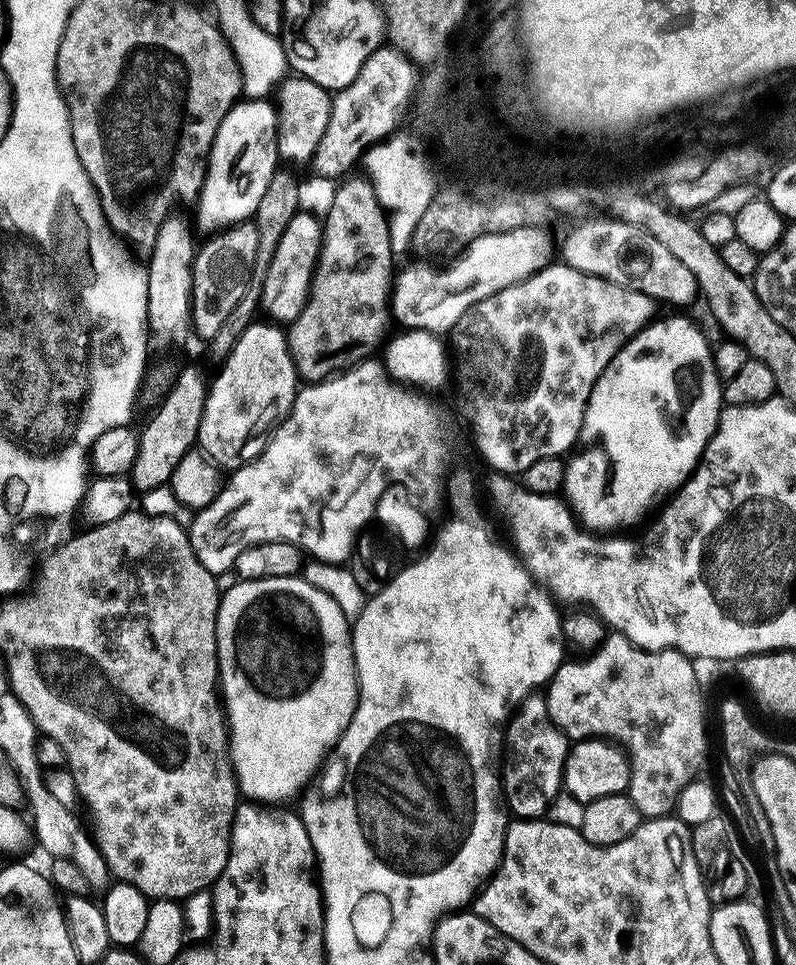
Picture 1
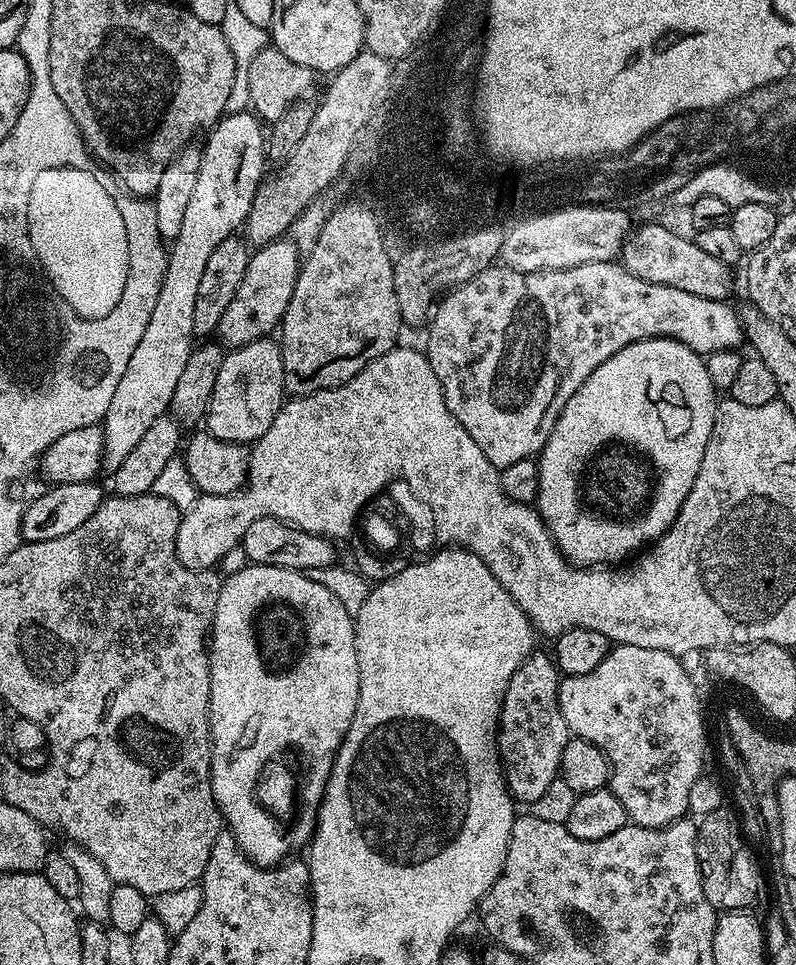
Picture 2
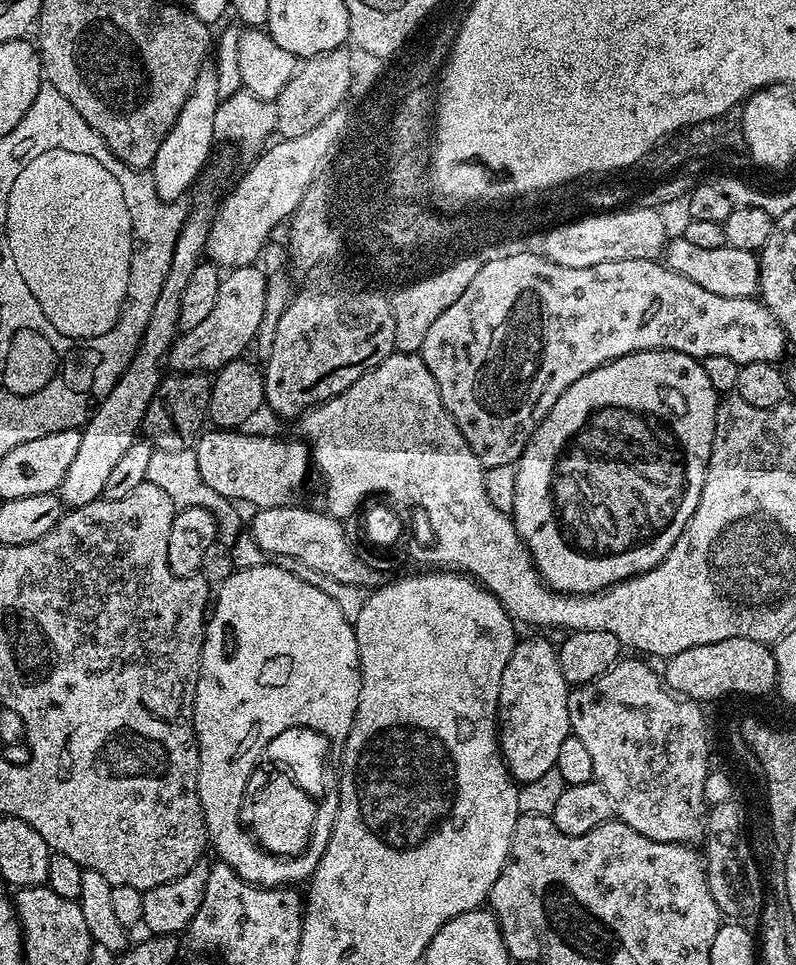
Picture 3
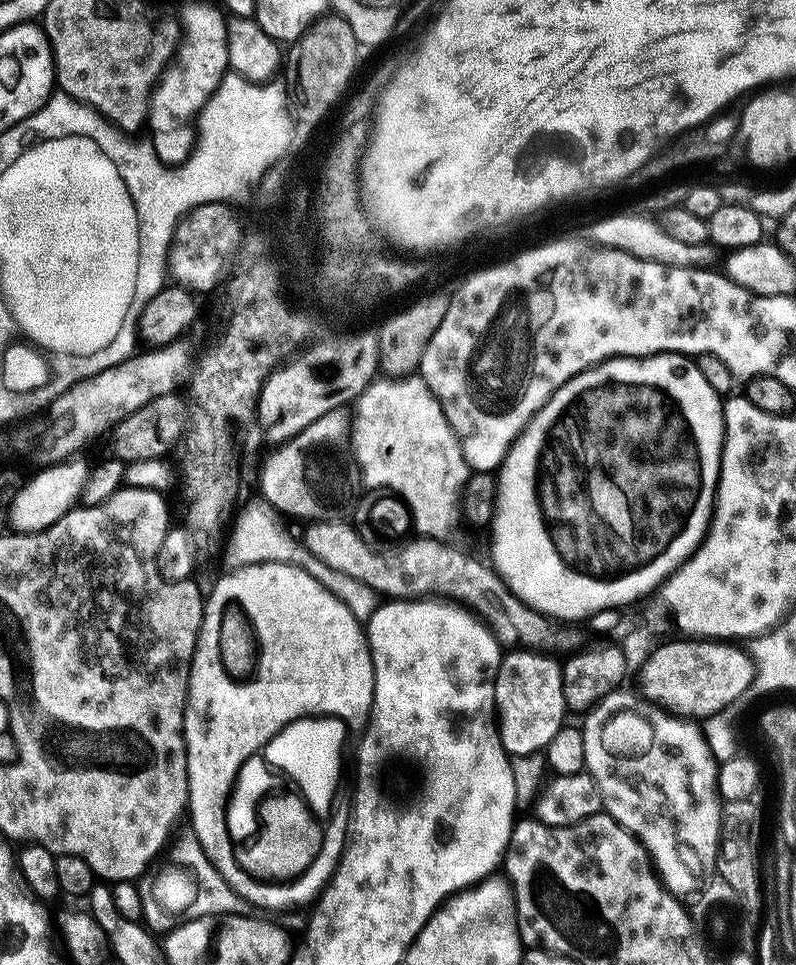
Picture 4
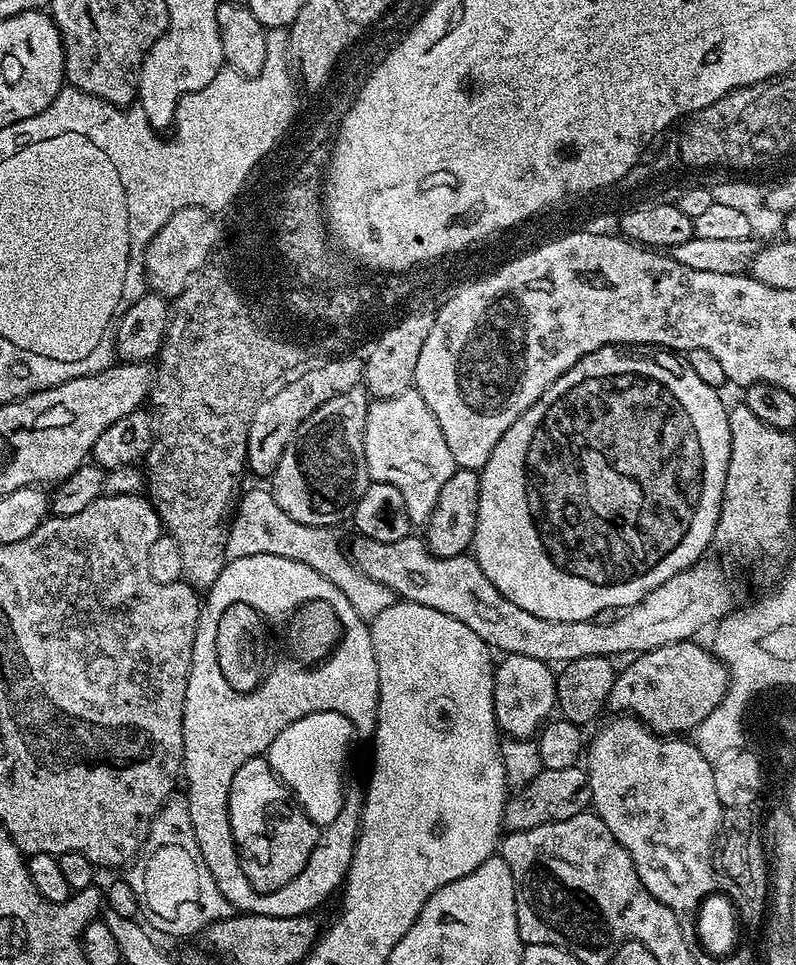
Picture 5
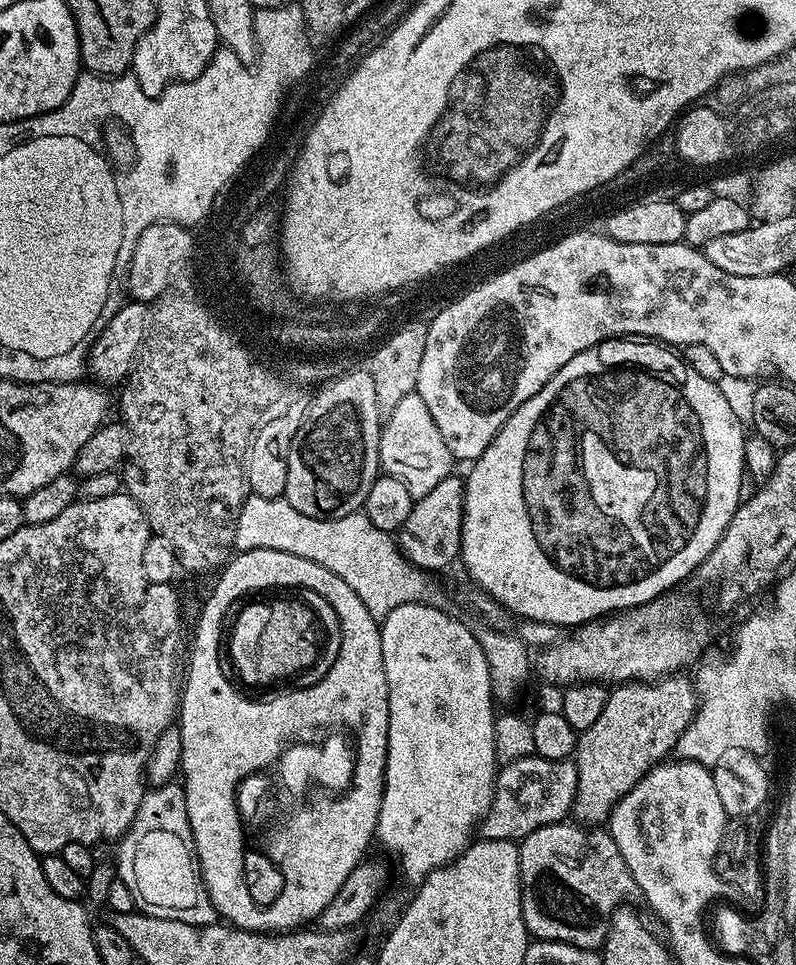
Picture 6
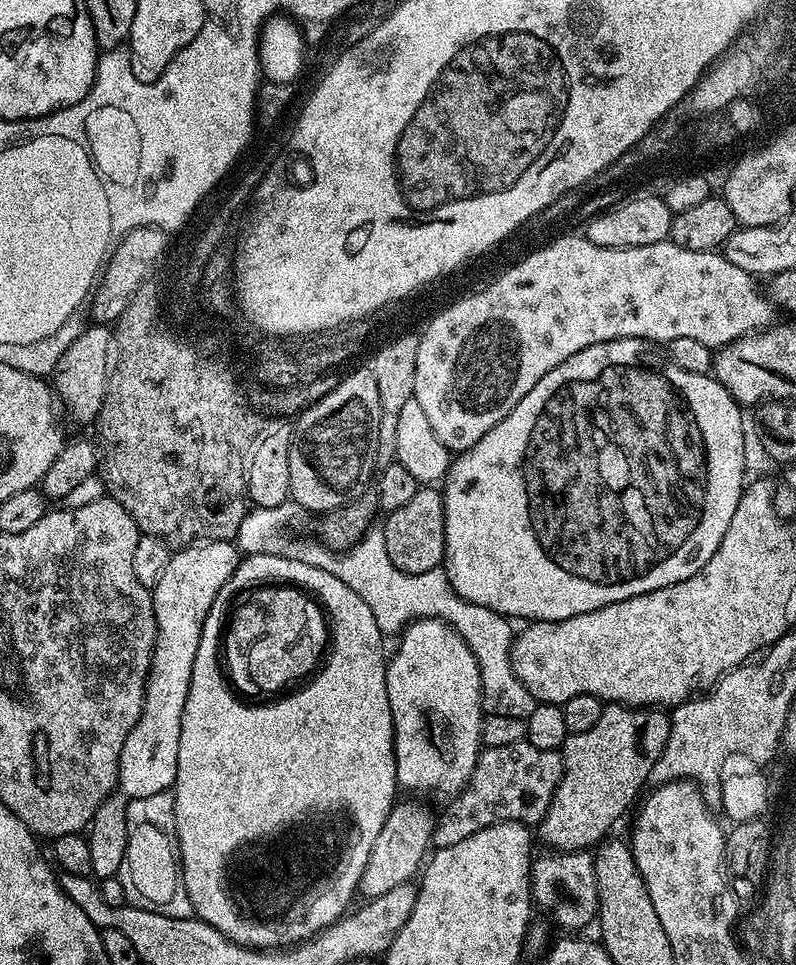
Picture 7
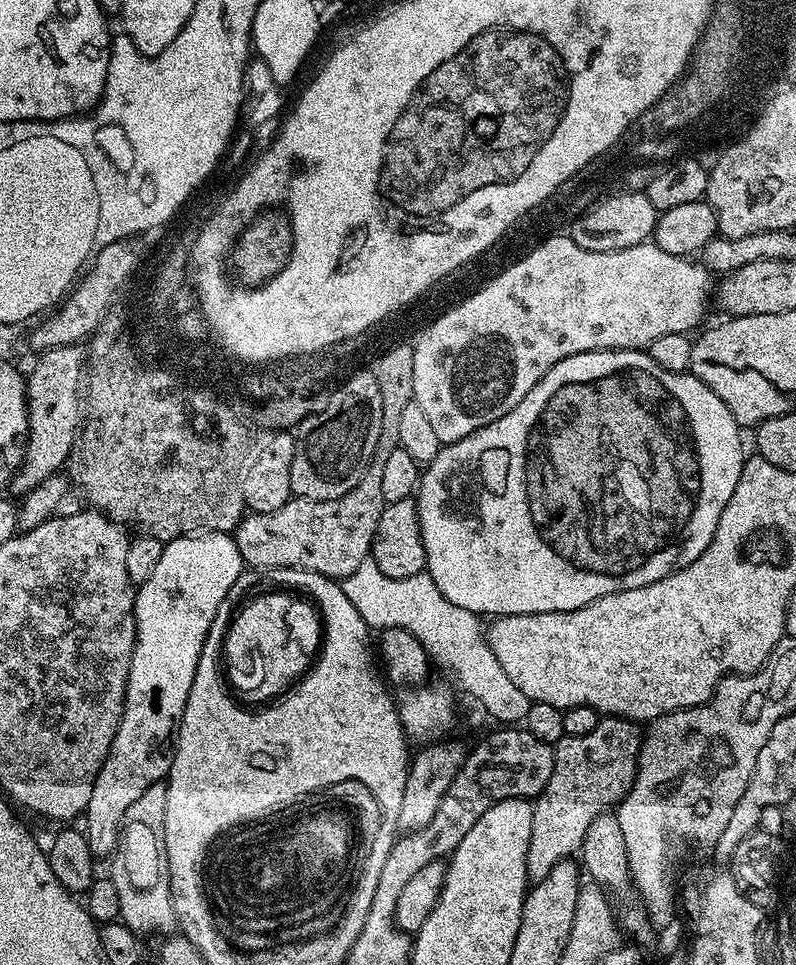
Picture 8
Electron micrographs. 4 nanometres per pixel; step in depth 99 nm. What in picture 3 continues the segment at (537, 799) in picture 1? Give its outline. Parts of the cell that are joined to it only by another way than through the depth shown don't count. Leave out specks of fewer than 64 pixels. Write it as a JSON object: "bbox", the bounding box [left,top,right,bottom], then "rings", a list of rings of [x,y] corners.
{"bbox":[498,636,572,785],"rings":[[[532,636],[529,640],[521,639],[510,654],[510,662],[506,662],[506,670],[502,670],[502,682],[498,694],[498,739],[500,754],[504,757],[504,765],[517,785],[534,782],[548,770],[556,767],[558,750],[562,742],[572,731],[568,694],[570,685],[562,678],[562,666],[555,643],[543,640],[540,636]]]}

